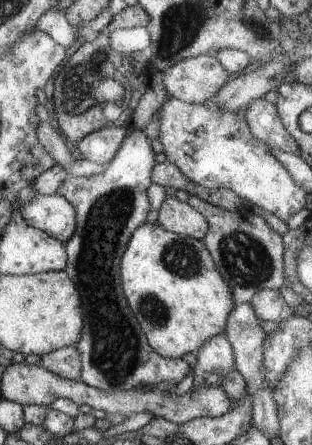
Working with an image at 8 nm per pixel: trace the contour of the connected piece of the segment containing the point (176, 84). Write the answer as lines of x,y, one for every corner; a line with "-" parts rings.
207,55
186,58
162,72
166,94
189,104
207,104
228,80
224,66

